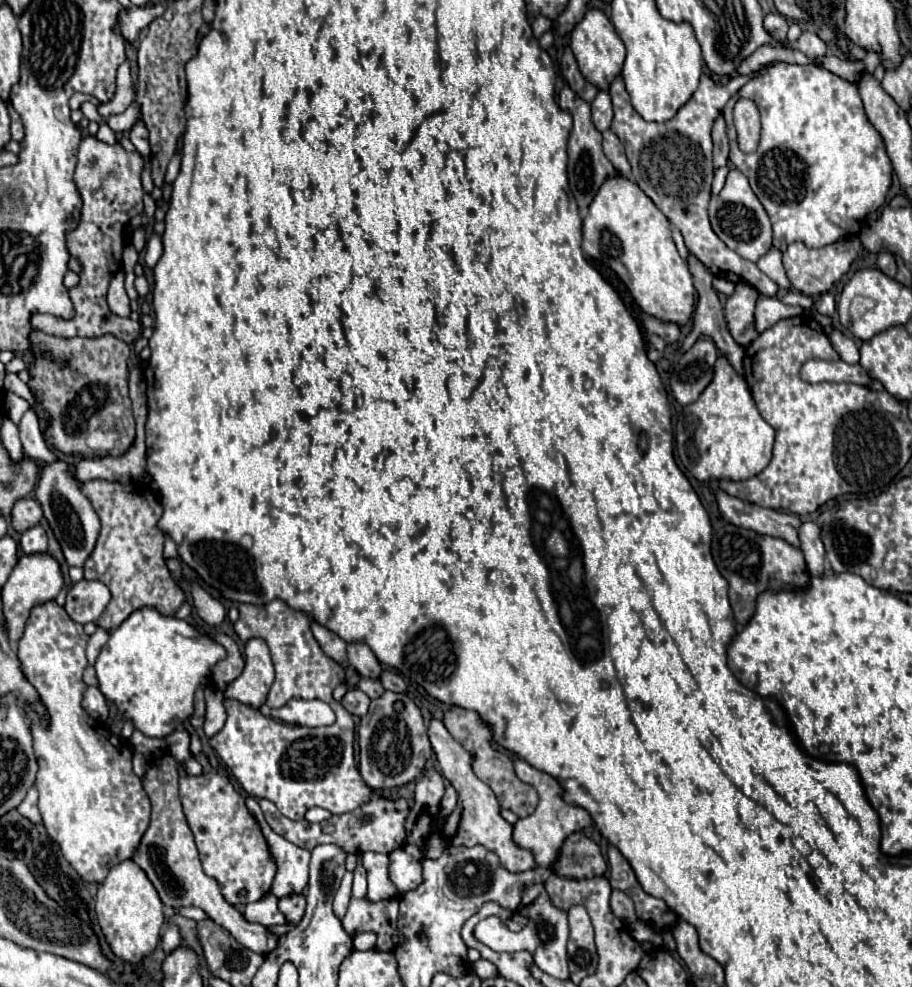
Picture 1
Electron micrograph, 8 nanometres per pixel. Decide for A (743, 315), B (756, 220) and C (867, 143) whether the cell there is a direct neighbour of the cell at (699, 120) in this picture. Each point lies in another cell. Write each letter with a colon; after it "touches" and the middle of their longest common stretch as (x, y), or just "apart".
A: touches (750, 285)
B: touches (720, 238)
C: touches (726, 103)

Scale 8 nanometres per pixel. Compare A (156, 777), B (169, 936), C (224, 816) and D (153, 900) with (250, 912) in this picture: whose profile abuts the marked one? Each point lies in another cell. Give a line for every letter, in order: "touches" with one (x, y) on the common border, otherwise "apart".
A: touches (253, 922)
B: apart
C: touches (258, 900)
D: apart

